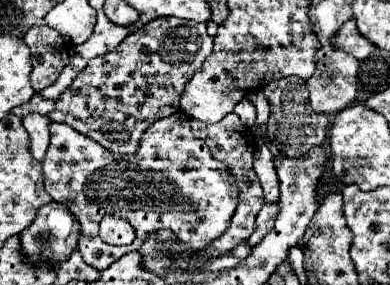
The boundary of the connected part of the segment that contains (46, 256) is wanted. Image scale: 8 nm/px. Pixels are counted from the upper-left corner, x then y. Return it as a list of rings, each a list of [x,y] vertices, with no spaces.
[[[49,202],[47,206],[39,208],[35,222],[27,230],[23,230],[23,234],[19,234],[19,240],[21,240],[23,256],[35,268],[39,268],[41,264],[47,264],[47,262],[65,262],[71,256],[71,252],[77,250],[79,222],[67,210],[67,206],[63,206],[59,202]]]

